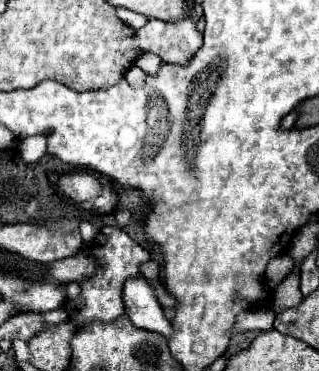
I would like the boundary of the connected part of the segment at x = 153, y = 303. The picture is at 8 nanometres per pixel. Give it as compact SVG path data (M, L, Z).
M142 274L128 278L122 288L122 300L126 314L130 316L134 326L158 332L166 338L172 336L172 326L166 320L162 306L158 304L158 298L154 294L154 286L148 278L144 278Z

